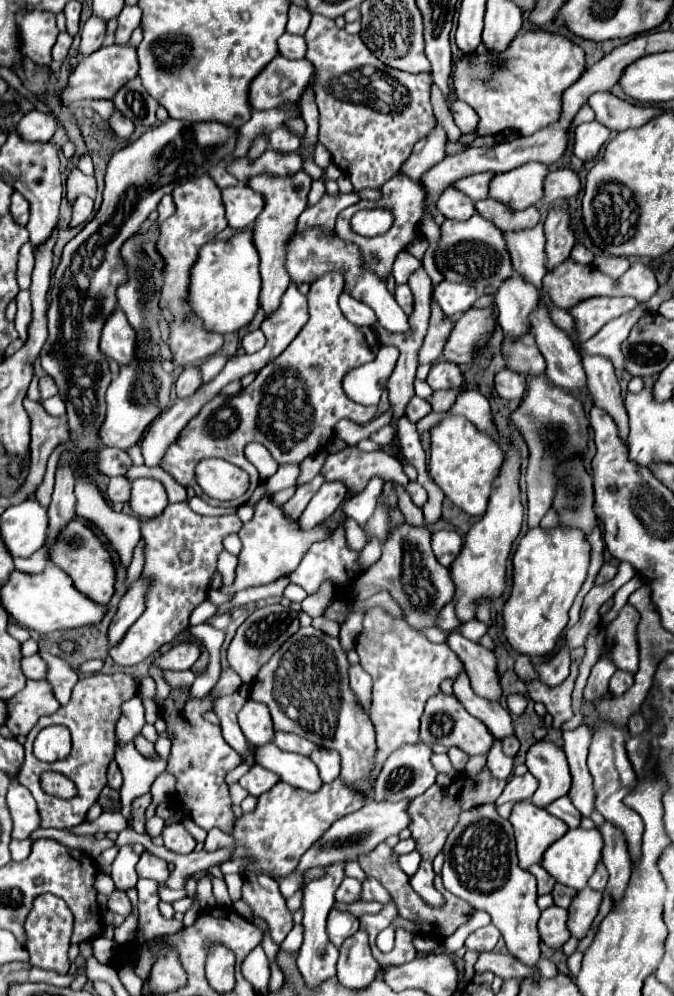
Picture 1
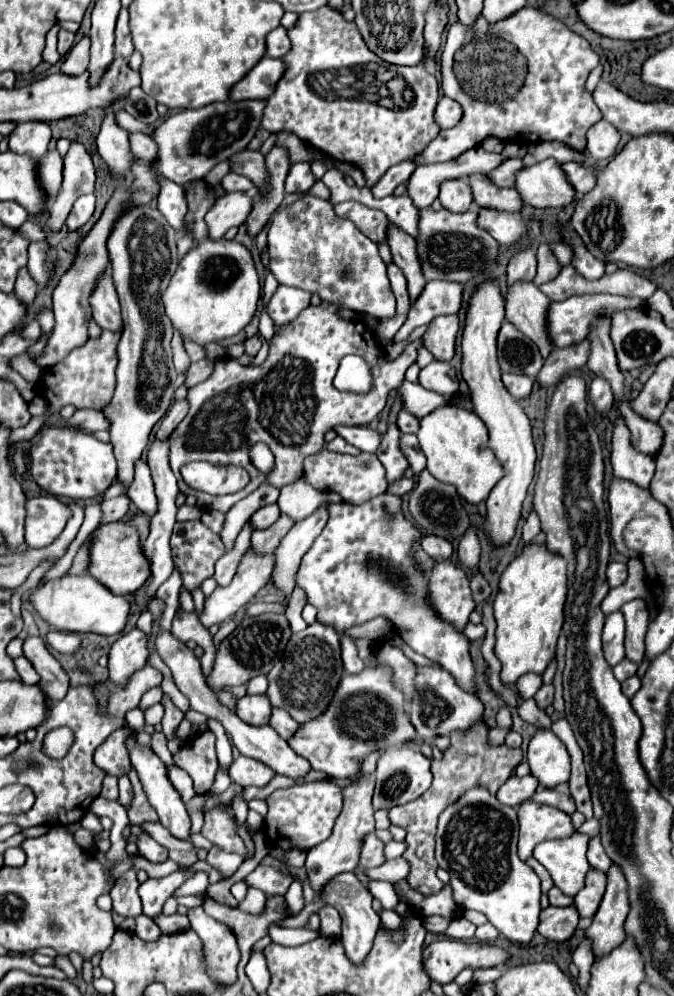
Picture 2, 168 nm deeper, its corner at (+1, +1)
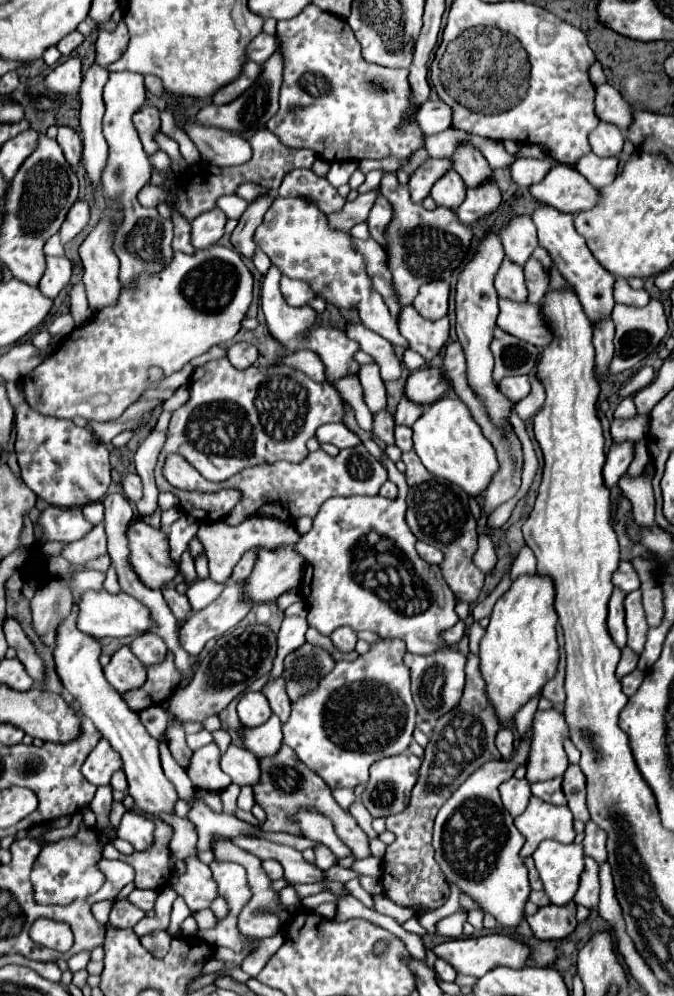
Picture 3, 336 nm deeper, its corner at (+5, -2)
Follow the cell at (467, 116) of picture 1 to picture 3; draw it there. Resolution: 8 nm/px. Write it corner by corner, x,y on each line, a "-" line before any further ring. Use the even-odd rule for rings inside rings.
428,99
426,103
422,103
418,107
418,111
416,111
416,123
422,129
422,133
426,133
426,135
442,133
442,131
450,129
452,109
448,109
448,105
442,103
440,99
436,99
436,101

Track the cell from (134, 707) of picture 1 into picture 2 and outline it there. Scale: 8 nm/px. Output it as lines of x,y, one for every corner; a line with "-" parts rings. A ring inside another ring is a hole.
118,728
114,730
104,744
98,746
98,750
94,752
94,764
98,768
102,768
106,774
112,776
124,776
130,770
130,758
128,758
128,748
126,748
126,740
132,736
134,732
130,728

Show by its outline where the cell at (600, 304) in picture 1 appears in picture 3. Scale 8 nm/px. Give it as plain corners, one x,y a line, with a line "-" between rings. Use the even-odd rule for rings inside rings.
502,297
498,299
498,305
500,305
500,315
496,325
502,331
540,349
550,343
552,335
548,333
548,325
542,319
540,305
532,307
528,303
514,303
512,299
502,299

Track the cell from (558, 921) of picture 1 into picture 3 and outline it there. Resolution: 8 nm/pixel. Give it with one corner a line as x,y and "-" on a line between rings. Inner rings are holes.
576,903
540,907
528,923
538,939
564,939
576,929

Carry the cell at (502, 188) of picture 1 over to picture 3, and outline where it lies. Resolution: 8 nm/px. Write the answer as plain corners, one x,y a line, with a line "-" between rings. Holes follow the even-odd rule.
554,165
550,175
530,187
530,191
542,205
552,205
564,213
588,211
600,201
598,189
570,165

